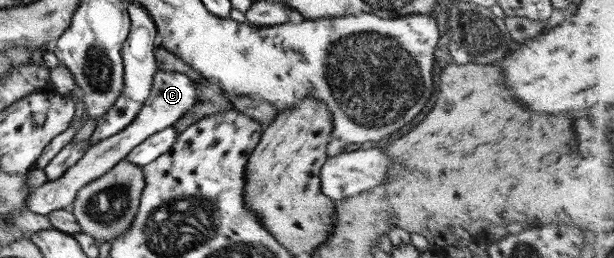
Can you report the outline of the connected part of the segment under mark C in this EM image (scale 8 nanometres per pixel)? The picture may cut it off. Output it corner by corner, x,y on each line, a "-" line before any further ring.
158,70
153,77
150,95
138,112
136,119
120,133
115,133
112,137
88,147
83,156
71,168
68,168
62,177
54,181
47,180
38,188
32,188
25,199
25,207
32,213
44,216
57,209
69,209
81,187
102,177
107,171
118,165
147,137
174,125
199,100
199,93
198,84
188,78
186,74

